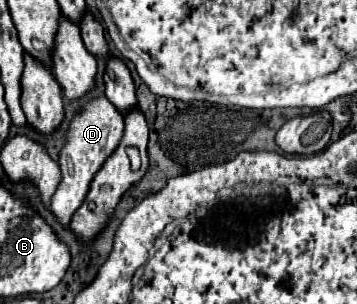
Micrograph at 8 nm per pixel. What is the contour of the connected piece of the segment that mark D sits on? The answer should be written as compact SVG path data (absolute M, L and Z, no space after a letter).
M96 95L92 99L88 99L84 103L84 107L80 107L76 111L76 115L72 117L70 125L68 125L68 133L66 133L66 141L64 147L60 151L60 171L62 171L62 181L56 187L56 193L52 195L52 203L50 209L52 213L64 223L70 223L72 213L82 205L86 193L88 193L88 185L92 181L92 177L96 175L96 171L102 167L102 163L106 161L106 157L116 149L120 137L122 137L122 115L116 111L116 107L112 107L112 103L108 103L106 95Z

